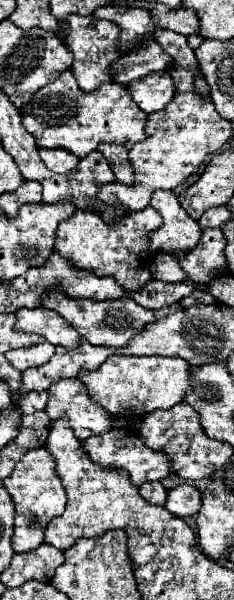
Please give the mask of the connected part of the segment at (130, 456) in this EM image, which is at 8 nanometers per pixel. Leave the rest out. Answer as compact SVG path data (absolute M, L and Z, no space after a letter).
M111 429L103 435L95 435L91 439L83 441L83 447L87 449L87 453L91 455L91 459L103 467L121 467L127 469L131 475L131 483L135 487L143 485L145 481L161 481L165 477L169 477L171 471L171 459L167 453L163 451L153 451L147 445L143 445L143 441L131 433L129 429Z

